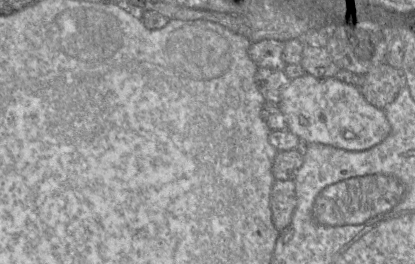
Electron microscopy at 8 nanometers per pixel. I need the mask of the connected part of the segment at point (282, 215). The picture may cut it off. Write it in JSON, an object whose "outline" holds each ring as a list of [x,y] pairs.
{"outline":[[[275,180],[271,192],[271,210],[273,223],[279,232],[290,224],[295,208],[295,181]]]}

